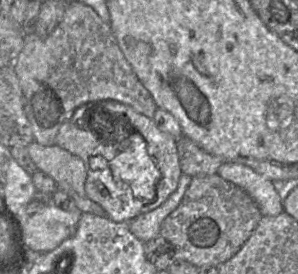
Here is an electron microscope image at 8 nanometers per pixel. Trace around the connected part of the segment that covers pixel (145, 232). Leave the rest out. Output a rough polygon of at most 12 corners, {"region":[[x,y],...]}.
{"region":[[181,174],[162,205],[128,222],[143,243],[158,237],[162,222],[178,207],[190,185]]}

